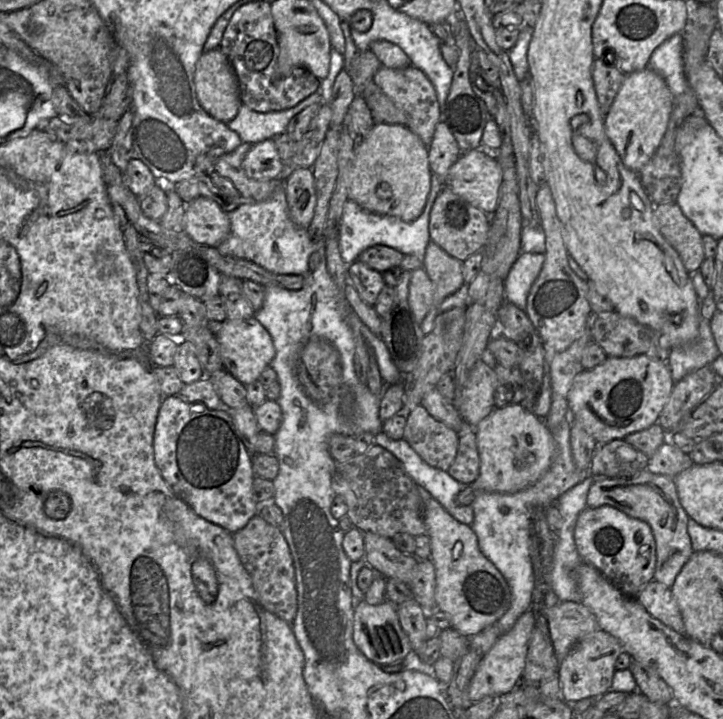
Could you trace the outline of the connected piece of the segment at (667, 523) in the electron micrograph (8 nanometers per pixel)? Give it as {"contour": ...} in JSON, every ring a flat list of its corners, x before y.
{"contour":[[646,469,637,471,631,477,595,478,586,505,588,508,611,506,629,517,646,522,656,545,654,580,671,588,676,576,694,552,687,531,690,517,680,504,674,478,653,474]]}

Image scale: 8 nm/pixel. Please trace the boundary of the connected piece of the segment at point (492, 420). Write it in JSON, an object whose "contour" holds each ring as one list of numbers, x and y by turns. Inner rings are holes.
{"contour":[[521,404,495,408,475,427,480,459,478,478,457,496,457,504,471,505,482,492,512,494,537,482,550,468,555,456,555,442,543,419]]}

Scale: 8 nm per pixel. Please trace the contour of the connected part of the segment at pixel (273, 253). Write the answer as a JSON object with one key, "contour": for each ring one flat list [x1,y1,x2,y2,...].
{"contour":[[284,181,280,182,279,187,269,199,261,202,253,199,244,199,240,206,228,213,228,216,231,223,230,234,216,247,222,256,245,259,257,265,262,264,267,266,268,269,275,270,275,273,280,275,301,275,311,271,308,264,309,258,313,252,318,252,319,265,317,267,320,267,320,247,325,246,325,239,312,240,307,228,300,228,292,222,289,217]]}

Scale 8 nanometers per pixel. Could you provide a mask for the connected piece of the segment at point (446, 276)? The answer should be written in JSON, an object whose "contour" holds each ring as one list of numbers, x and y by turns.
{"contour":[[430,240,423,259,423,266,434,287,433,304,419,325,424,334,433,326,439,314,439,306,445,298,454,294,464,284,462,262,450,256,440,246]]}

